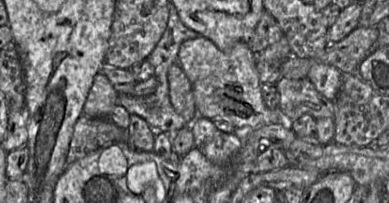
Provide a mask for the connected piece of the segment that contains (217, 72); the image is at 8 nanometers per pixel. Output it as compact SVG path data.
M198 36L180 45L177 62L191 83L198 116L211 121L215 118L230 121L242 143L250 130L269 124L288 123L278 109L265 106L256 70L256 54L245 41L239 41L229 52L223 52L209 39Z

